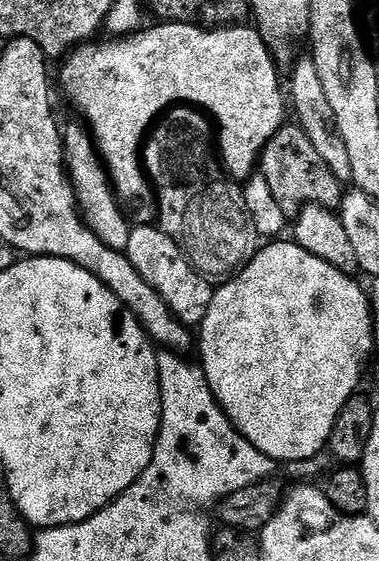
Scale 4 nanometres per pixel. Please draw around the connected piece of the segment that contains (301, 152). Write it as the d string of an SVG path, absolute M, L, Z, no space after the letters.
M285 124L267 141L259 155L257 170L269 184L269 192L273 192L277 204L281 204L283 214L298 215L307 205L320 205L331 211L340 209L345 193L344 183L339 182L298 124Z

